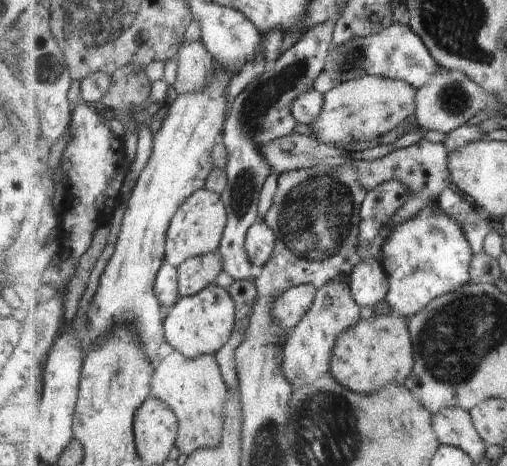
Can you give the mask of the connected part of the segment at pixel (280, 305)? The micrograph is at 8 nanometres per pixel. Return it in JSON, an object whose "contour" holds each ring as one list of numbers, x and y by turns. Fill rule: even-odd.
{"contour":[[305,284,292,287,276,299,273,315,286,329,287,337,304,321,305,314,312,309,317,293,315,286]]}

